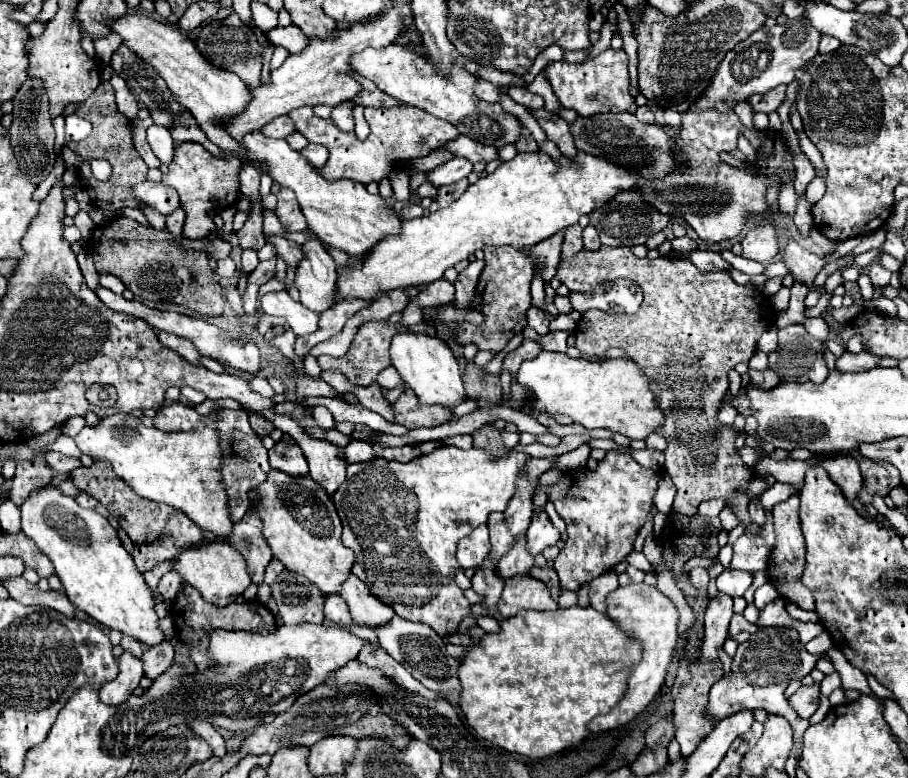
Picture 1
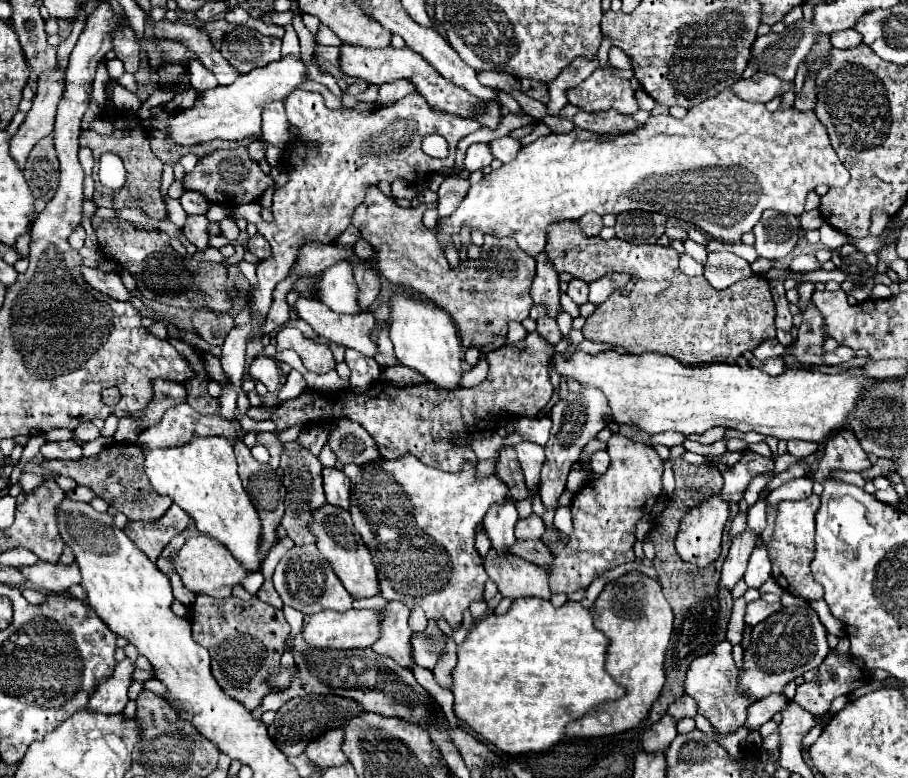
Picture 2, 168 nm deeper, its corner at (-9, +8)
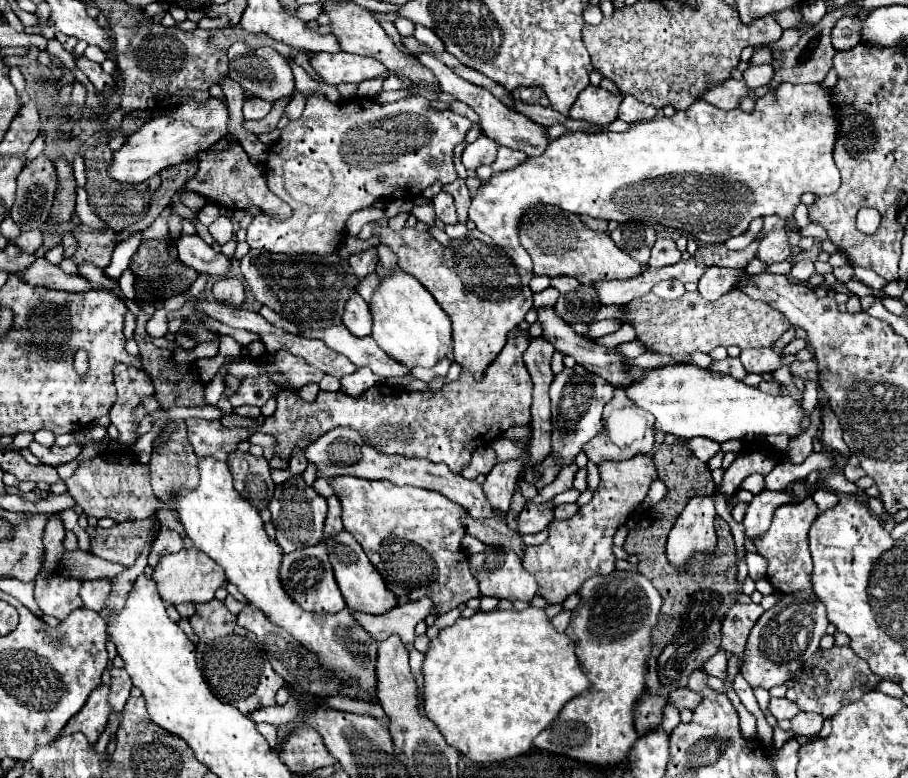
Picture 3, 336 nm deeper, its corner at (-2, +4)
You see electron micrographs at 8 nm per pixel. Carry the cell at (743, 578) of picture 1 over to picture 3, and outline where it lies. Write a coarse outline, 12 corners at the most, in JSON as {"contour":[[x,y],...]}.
{"contour":[[747,553],[749,577],[765,579],[767,559],[759,553]]}

